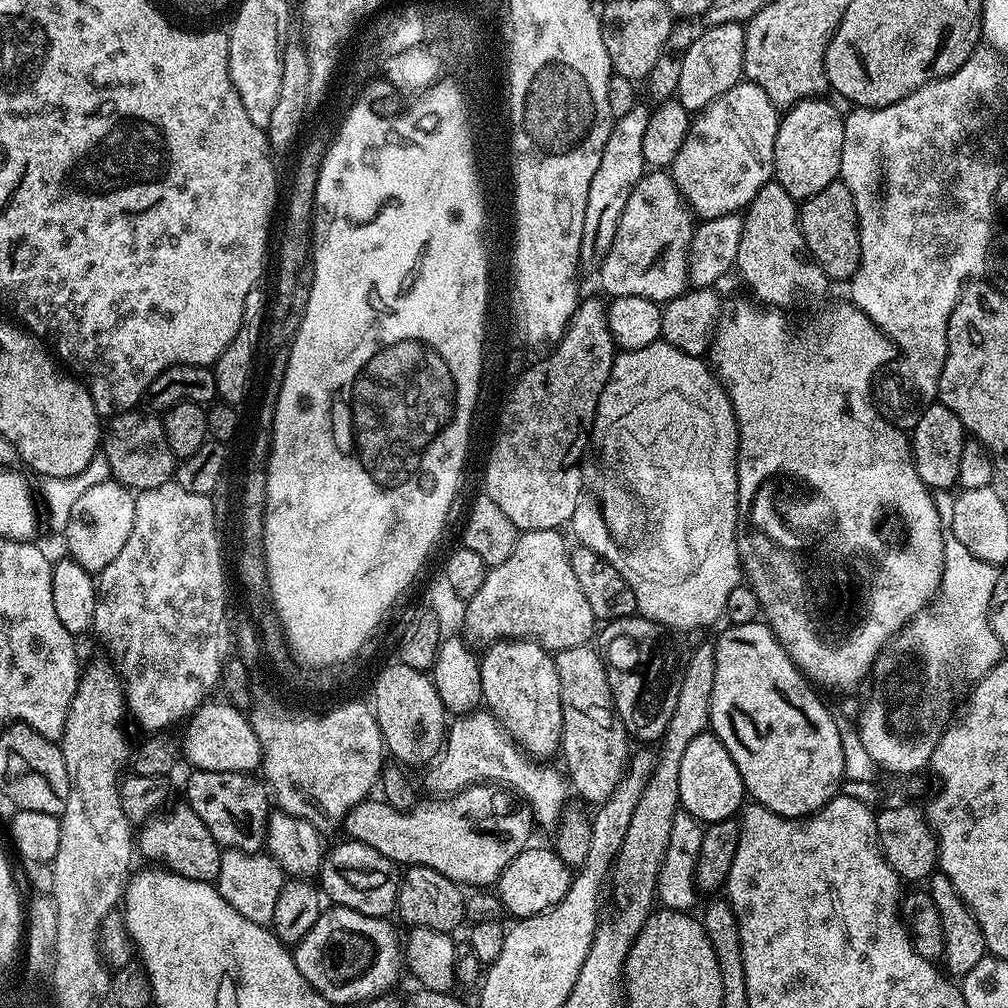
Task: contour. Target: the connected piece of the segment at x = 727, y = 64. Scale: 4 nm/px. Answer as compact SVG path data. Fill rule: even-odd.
M743 23L705 27L690 50L686 50L682 58L682 78L678 78L678 99L685 113L699 112L714 102L714 98L741 83L744 76L744 29Z

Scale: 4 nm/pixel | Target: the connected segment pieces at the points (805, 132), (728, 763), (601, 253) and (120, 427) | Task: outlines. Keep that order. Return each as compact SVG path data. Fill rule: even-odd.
M813 98L793 104L780 116L774 138L772 171L778 183L798 202L808 200L818 190L826 190L840 175L844 116L828 98Z
M711 731L703 732L698 738L694 738L694 742L690 742L689 748L686 749L682 758L682 771L678 774L678 790L680 808L705 825L733 819L746 800L738 766L734 766L726 746L722 746L720 739Z
M638 106L627 114L615 117L610 138L606 138L606 146L602 150L602 162L598 162L598 171L594 174L594 178L590 178L590 194L586 198L586 218L582 221L581 269L599 269L606 254L610 254L610 246L614 246L614 234L618 234L618 222L622 218L622 210L626 210L626 202L630 199L630 194L634 194L634 186L644 177L646 171L642 154L642 137L646 135L646 122L649 115L649 109Z
M140 411L123 412L111 417L102 436L102 455L108 459L111 479L136 492L169 483L176 475L178 463L178 457L170 450L170 442L166 442L163 419L151 411Z

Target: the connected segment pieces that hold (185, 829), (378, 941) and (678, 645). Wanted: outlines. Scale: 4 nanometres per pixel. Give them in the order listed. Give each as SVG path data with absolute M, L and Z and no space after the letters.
M187 806L176 808L173 812L161 811L153 815L139 829L138 852L153 865L163 865L167 871L177 872L182 878L215 882L220 869L220 843L210 834L206 822L194 814L194 810Z
M332 906L314 922L310 934L295 945L296 965L318 990L328 999L329 1005L359 1005L362 1000L374 1000L384 992L402 972L402 936L396 933L391 919L382 916L367 916L358 910Z
M642 615L627 616L607 621L599 629L598 640L604 643L602 655L608 665L608 681L612 687L612 702L624 729L629 737L640 739L640 742L656 742L664 735L666 722L670 722L670 714L674 714L674 706L678 703L678 694L682 687L682 677L686 674L689 645L683 635L673 629L662 626Z

